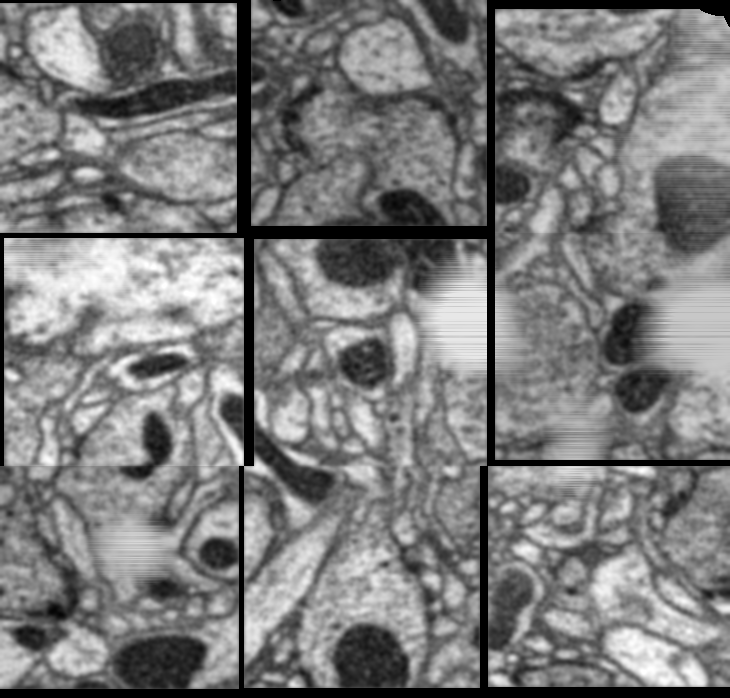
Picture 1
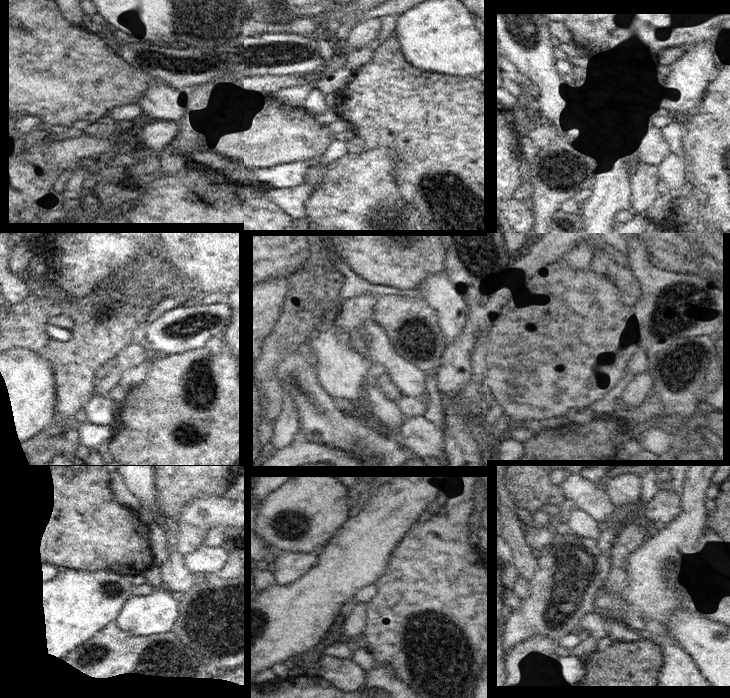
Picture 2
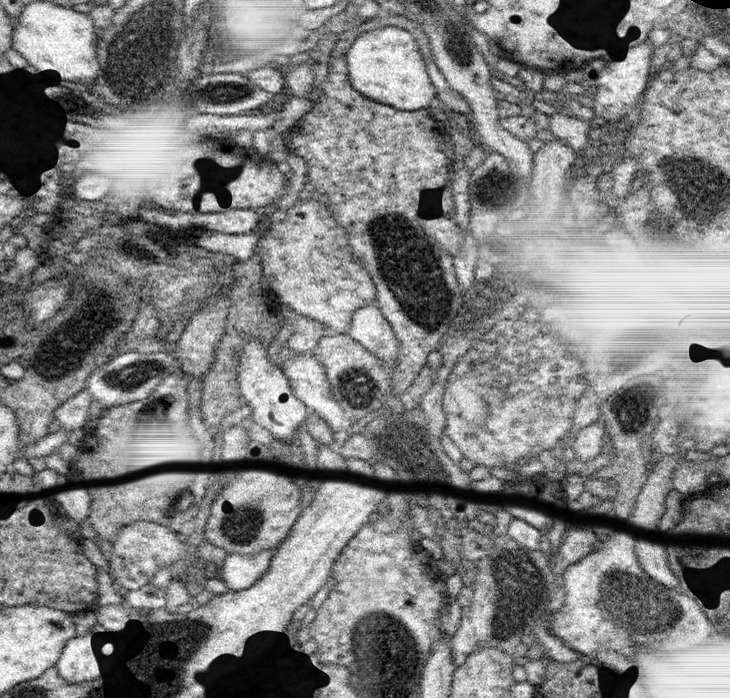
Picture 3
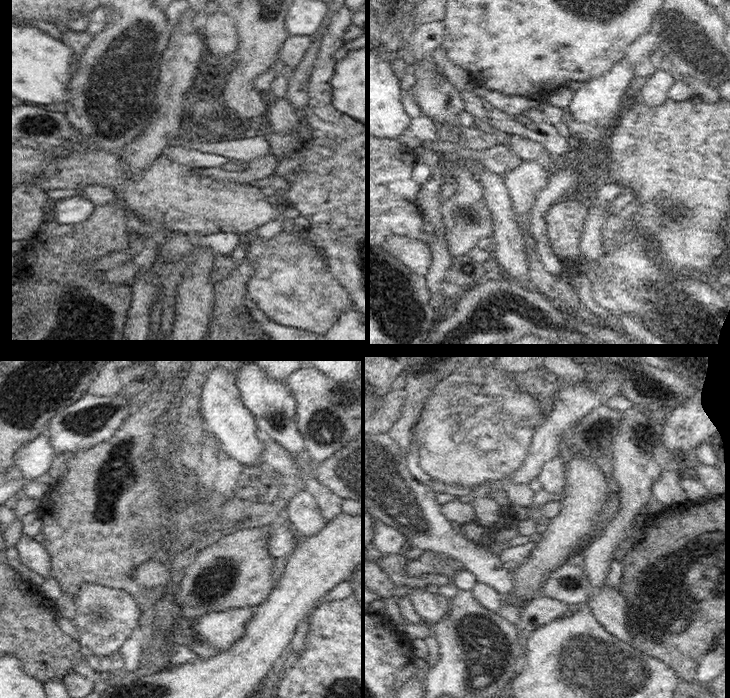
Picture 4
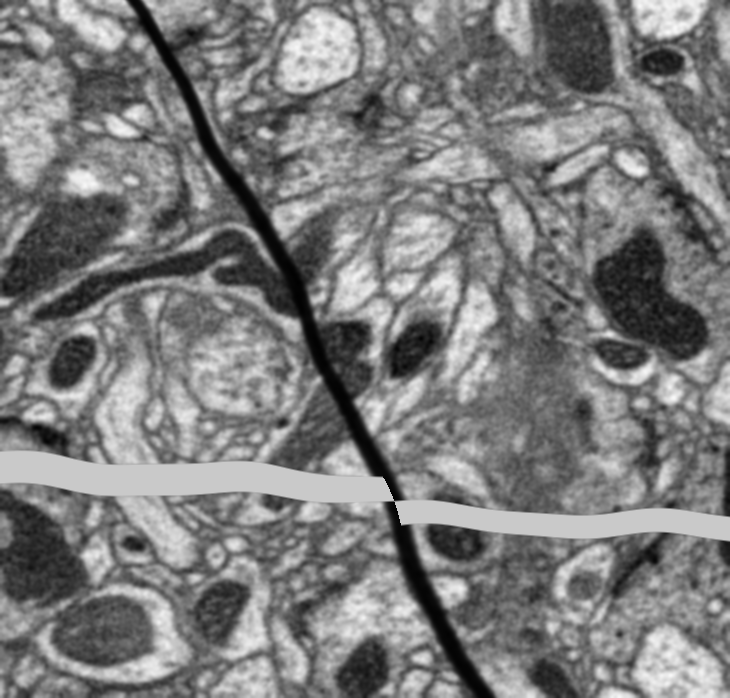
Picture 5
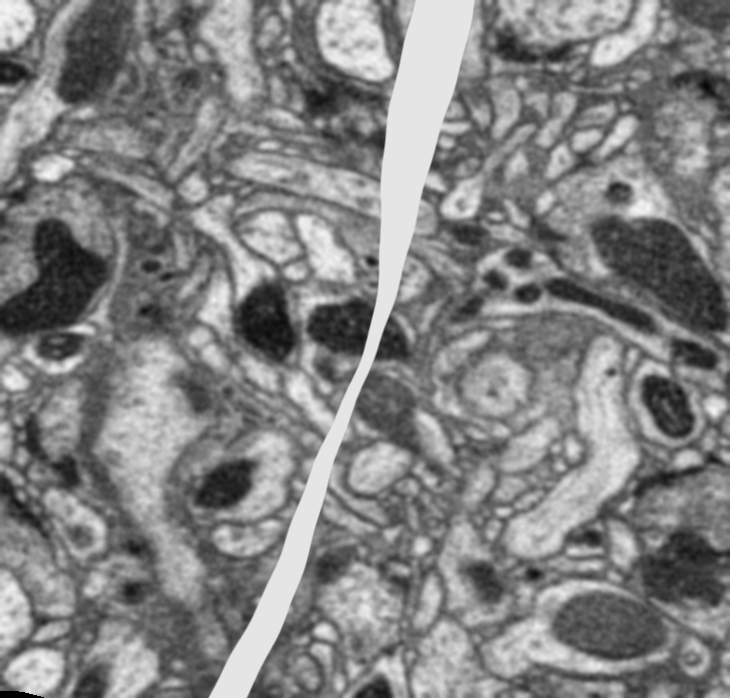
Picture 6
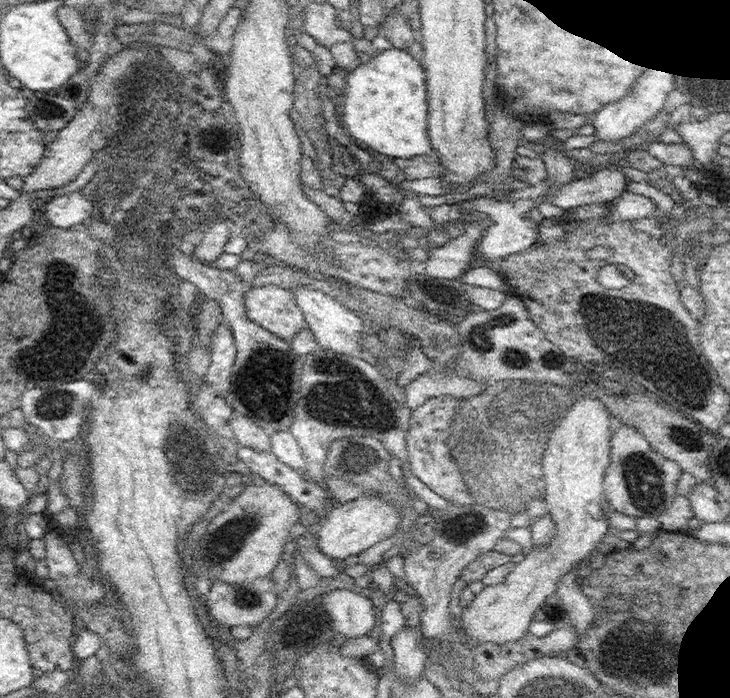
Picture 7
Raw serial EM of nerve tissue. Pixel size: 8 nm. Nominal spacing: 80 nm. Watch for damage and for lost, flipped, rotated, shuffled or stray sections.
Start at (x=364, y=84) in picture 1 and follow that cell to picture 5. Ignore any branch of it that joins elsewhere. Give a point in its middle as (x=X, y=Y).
(x=323, y=47)

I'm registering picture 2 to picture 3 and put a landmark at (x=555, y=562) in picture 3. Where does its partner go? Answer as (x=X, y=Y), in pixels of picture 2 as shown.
(x=612, y=547)

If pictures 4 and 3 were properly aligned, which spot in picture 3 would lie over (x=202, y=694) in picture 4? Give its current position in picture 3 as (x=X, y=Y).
(x=234, y=635)

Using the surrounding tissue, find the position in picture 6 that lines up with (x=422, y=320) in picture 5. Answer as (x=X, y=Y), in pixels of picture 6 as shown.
(x=267, y=316)

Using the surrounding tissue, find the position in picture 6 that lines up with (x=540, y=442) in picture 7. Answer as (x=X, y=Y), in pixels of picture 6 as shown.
(x=564, y=370)

